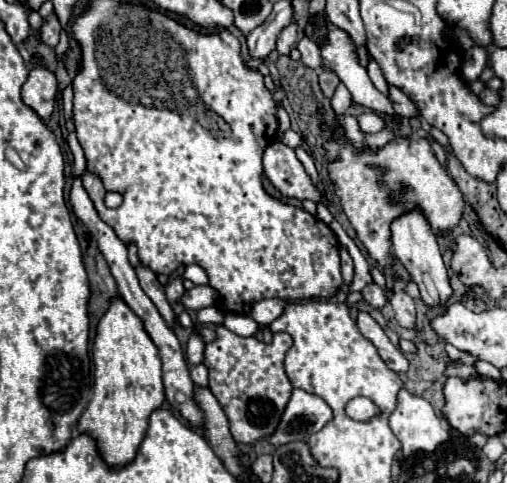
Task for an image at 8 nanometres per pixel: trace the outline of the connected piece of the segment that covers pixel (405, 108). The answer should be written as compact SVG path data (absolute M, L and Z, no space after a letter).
M389 88L389 100L393 102L393 108L395 112L401 116L401 118L415 118L419 116L419 110L415 108L415 104L399 90L399 88Z

